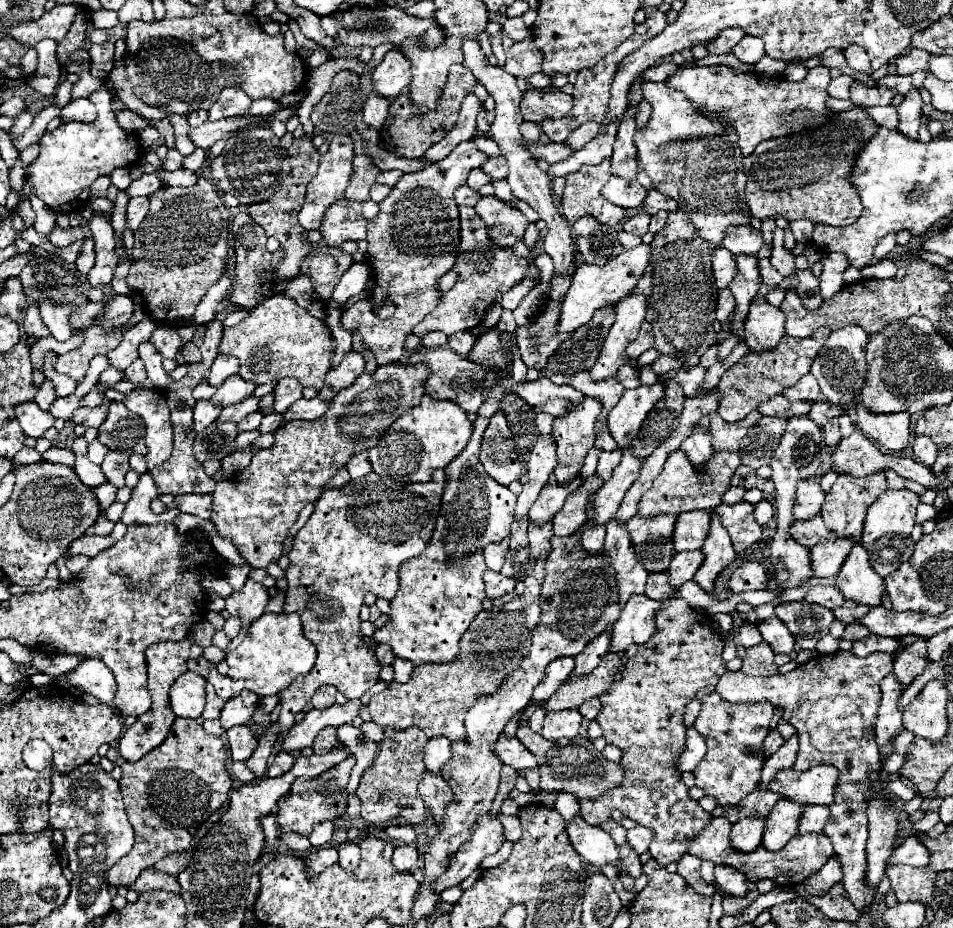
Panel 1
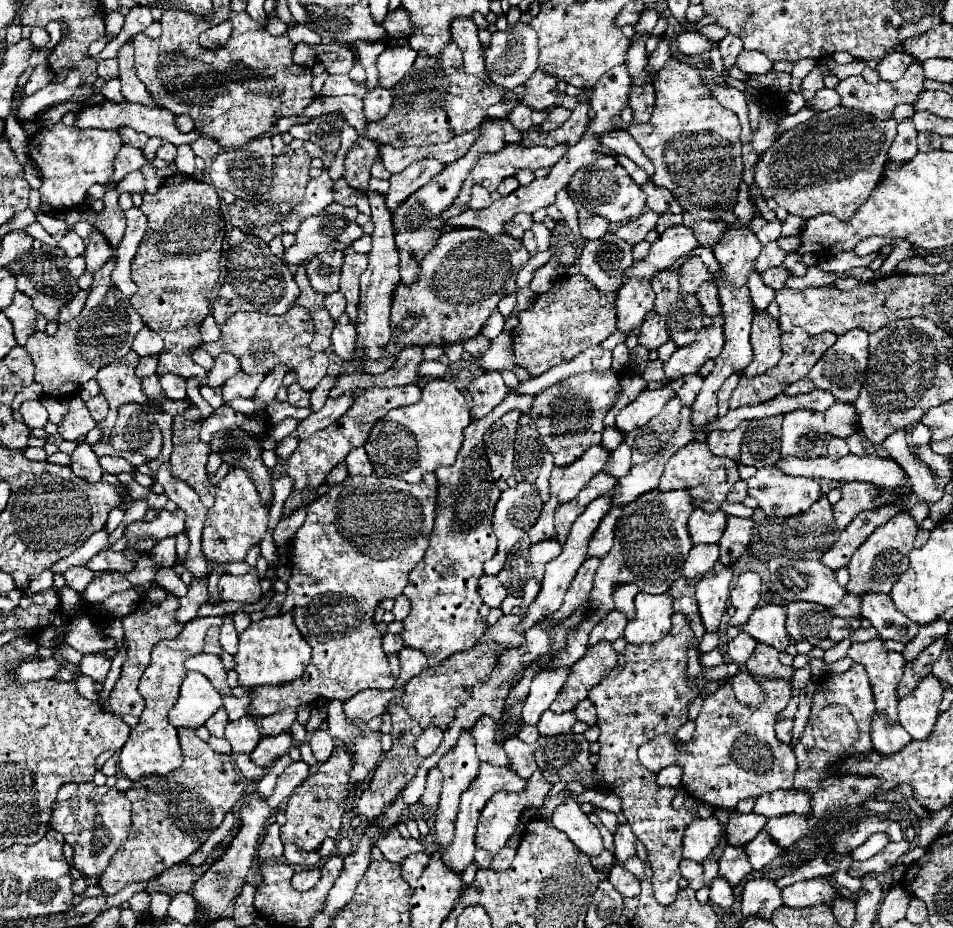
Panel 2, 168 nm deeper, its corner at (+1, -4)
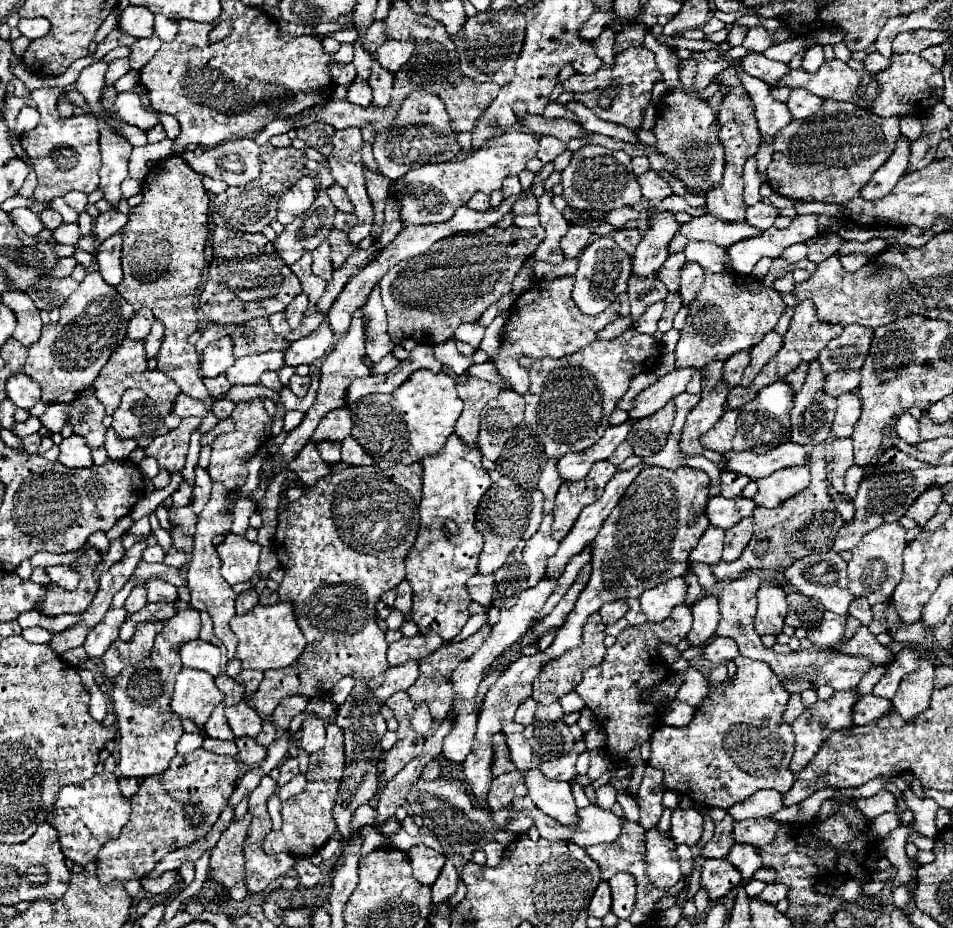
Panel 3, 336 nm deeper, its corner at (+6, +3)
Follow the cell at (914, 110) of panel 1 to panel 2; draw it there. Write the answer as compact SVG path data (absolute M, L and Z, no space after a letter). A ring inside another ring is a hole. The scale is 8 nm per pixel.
M907 118L897 124L897 136L889 148L889 158L897 164L911 160L917 154L917 130L913 126L913 118Z

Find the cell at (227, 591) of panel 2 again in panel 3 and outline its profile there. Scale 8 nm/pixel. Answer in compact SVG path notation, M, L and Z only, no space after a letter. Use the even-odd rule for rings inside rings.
M228 533L226 541L218 545L218 557L222 561L222 577L234 585L242 581L250 581L258 571L258 557L260 545L248 541L246 537Z

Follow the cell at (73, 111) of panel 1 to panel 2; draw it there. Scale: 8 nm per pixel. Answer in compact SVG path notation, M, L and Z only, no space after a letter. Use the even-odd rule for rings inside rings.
M108 99L103 100L99 104L93 106L83 106L77 116L75 116L75 126L79 128L107 128L107 130L117 130L123 126L129 126L139 133L145 133L147 136L161 136L163 140L179 146L179 144L191 144L195 142L199 136L203 136L203 132L199 130L191 130L189 134L181 134L175 128L175 116L169 110L159 110L159 108L149 108L149 106L141 106L141 104L133 104L125 102L125 104L116 104Z

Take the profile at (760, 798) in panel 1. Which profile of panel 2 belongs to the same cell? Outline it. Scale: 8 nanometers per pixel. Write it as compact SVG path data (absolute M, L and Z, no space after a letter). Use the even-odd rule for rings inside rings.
M729 810L729 820L727 820L727 842L729 844L747 844L759 830L765 826L767 818L765 816L755 816L755 812L741 814L735 810Z

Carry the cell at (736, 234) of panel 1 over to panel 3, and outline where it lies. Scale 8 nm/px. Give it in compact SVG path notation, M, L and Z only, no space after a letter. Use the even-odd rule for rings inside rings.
M756 203L748 207L748 223L758 229L770 229L778 217L778 209L774 205Z

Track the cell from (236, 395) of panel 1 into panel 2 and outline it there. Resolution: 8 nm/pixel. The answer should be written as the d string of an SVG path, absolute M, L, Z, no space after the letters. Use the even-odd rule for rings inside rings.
M239 374L229 378L223 384L223 402L229 402L233 398L251 398L257 386L261 384L261 380L263 380L263 374L253 374L253 376Z

